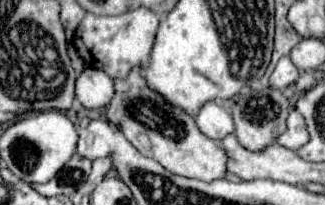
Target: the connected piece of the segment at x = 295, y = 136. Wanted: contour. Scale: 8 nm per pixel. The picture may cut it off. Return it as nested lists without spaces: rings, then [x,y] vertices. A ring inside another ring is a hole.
[[[291,109],[287,117],[287,129],[275,139],[275,143],[295,151],[297,147],[301,147],[301,143],[307,143],[307,141],[309,141],[309,133],[305,131],[305,121],[301,119],[301,115],[297,115],[297,111]]]

